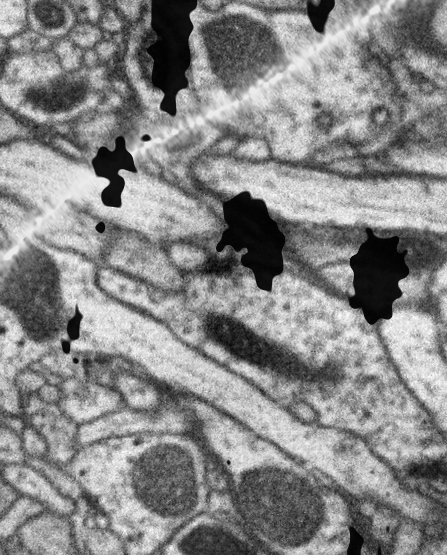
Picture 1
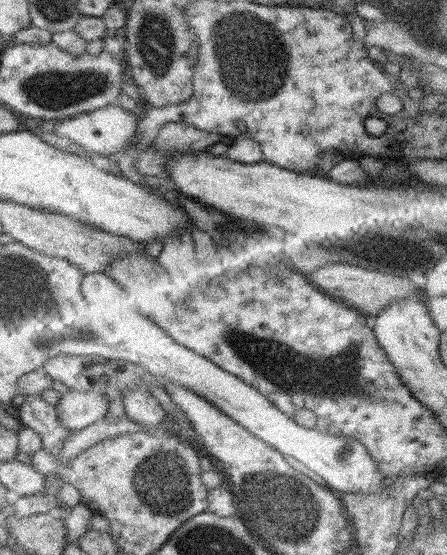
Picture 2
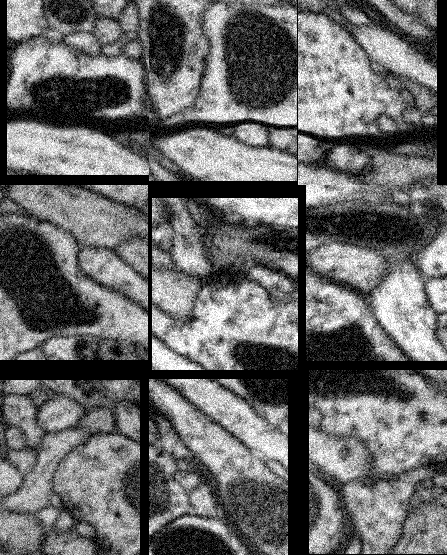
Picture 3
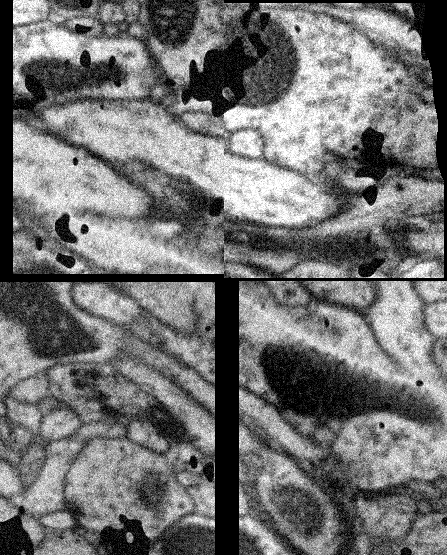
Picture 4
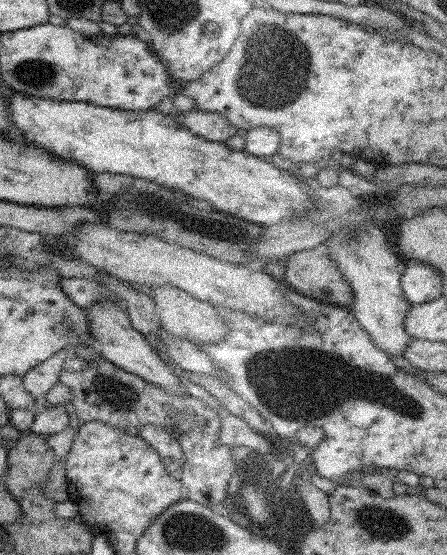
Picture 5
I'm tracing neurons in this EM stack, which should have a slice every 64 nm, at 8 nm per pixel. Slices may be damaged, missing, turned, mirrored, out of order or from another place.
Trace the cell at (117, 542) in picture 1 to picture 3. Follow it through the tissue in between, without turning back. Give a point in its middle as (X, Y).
(81, 551)

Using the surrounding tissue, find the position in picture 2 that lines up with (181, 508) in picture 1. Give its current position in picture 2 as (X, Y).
(180, 510)

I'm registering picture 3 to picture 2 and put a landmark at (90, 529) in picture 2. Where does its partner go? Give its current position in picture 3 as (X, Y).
(75, 533)

